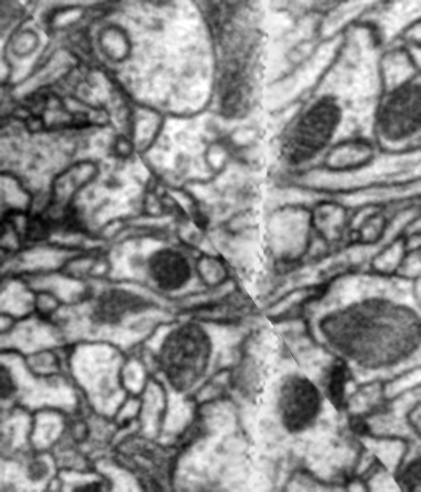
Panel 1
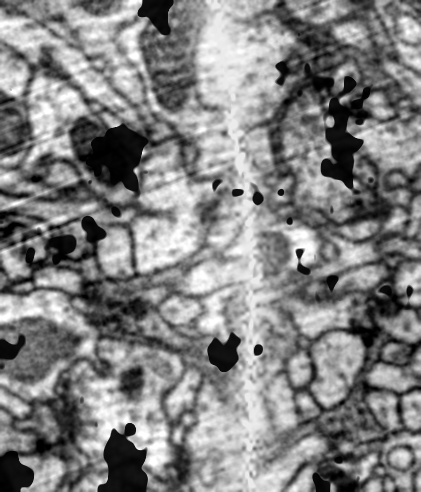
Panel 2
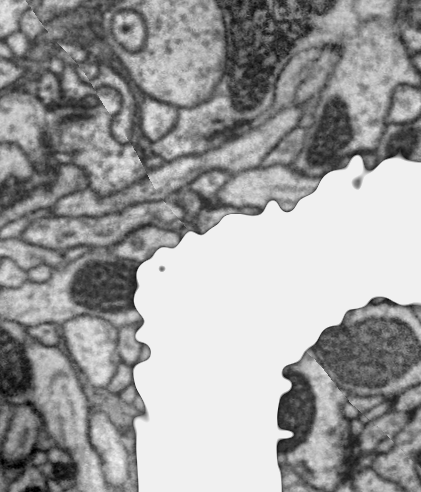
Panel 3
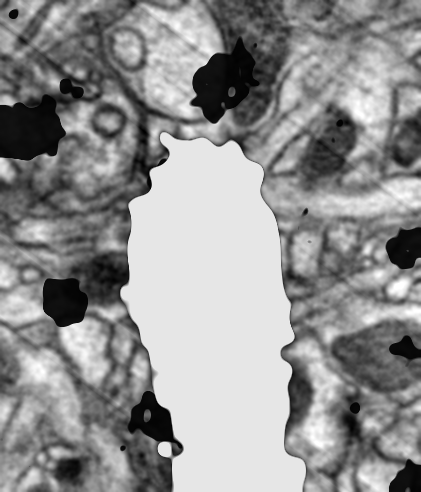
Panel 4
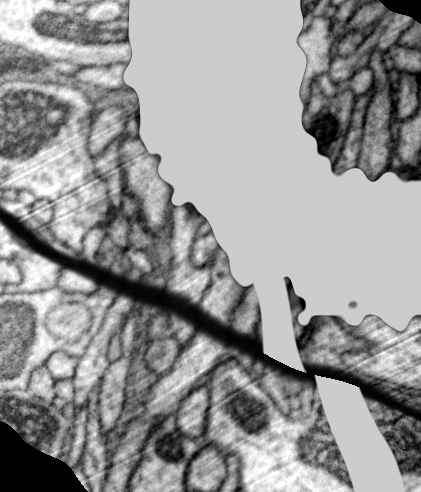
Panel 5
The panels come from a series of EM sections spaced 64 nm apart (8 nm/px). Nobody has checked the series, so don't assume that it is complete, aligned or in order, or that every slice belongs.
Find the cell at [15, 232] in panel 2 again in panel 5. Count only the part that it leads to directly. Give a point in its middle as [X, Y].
[60, 365]

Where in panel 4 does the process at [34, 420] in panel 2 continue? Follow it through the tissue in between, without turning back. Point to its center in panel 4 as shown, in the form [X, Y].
[375, 423]

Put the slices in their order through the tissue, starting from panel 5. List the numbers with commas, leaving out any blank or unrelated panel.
5, 3, 4, 1, 2

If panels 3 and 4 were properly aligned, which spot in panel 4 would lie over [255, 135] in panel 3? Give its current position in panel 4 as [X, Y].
[260, 144]

